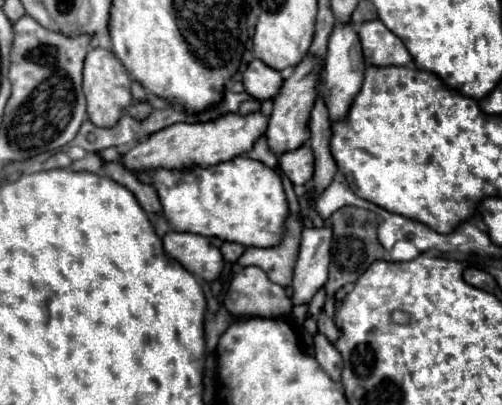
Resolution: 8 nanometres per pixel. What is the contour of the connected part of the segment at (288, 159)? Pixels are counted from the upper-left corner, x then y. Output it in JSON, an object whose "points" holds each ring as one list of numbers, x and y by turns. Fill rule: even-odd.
{"points":[[301,145,297,151,287,151,279,157,279,169,291,179,293,185,305,185,313,177,313,151]]}

